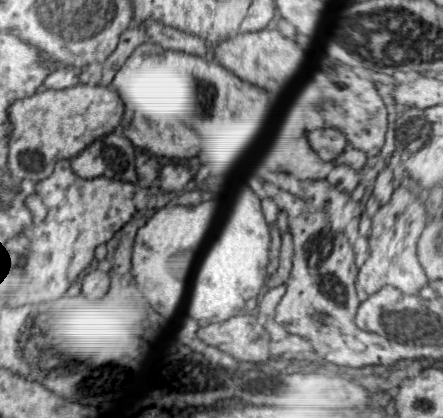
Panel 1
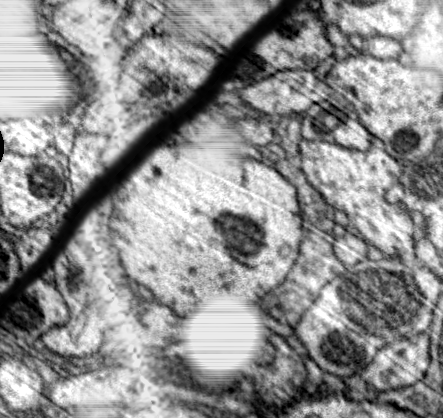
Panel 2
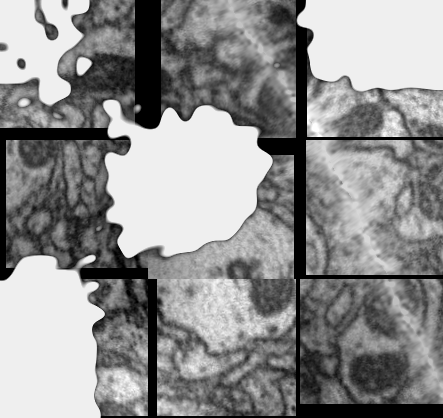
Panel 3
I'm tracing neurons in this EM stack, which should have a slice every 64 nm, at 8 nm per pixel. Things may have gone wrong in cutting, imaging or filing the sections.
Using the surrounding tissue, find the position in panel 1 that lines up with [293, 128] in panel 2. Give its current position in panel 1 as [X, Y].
[146, 170]

